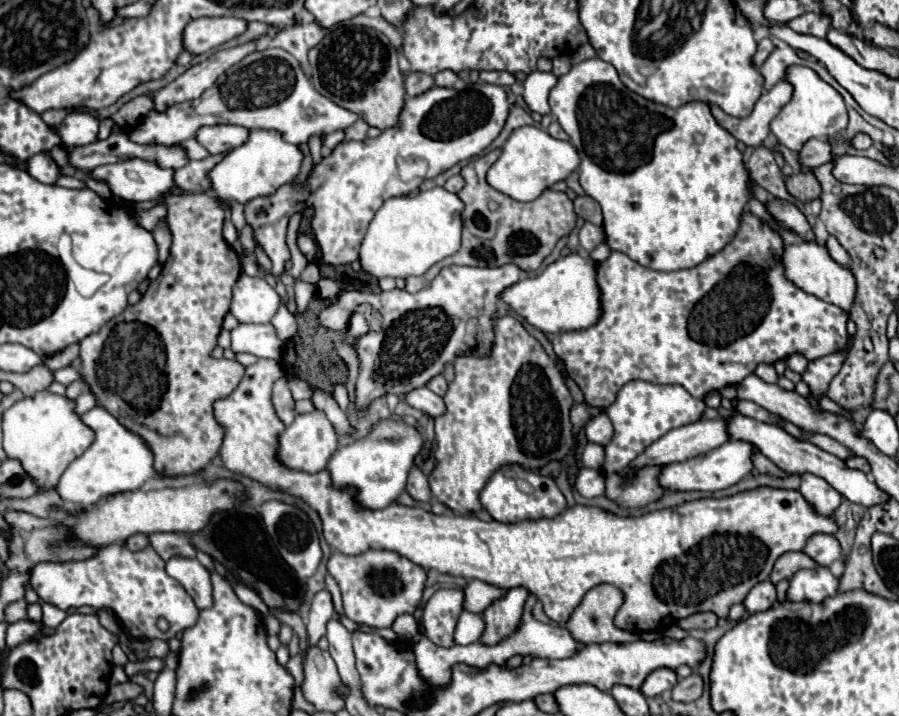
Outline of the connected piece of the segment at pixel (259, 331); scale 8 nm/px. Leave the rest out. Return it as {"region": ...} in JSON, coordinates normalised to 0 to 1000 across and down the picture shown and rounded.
{"region":[[[267,453],[258,461],[258,489],[278,492],[287,500],[311,503],[314,475],[307,469],[303,453]]]}

